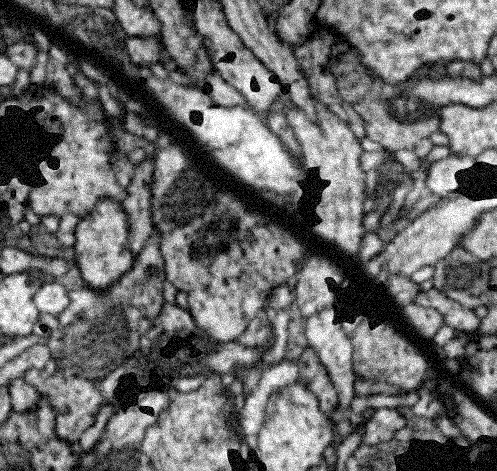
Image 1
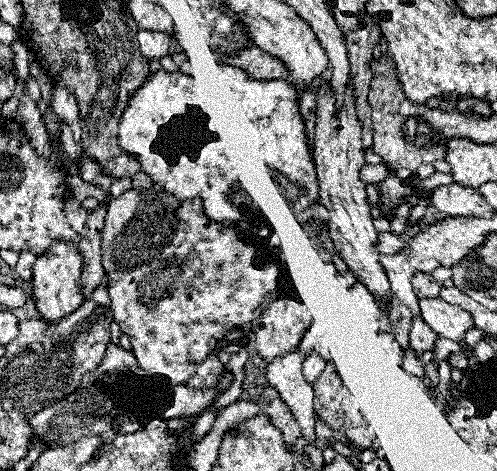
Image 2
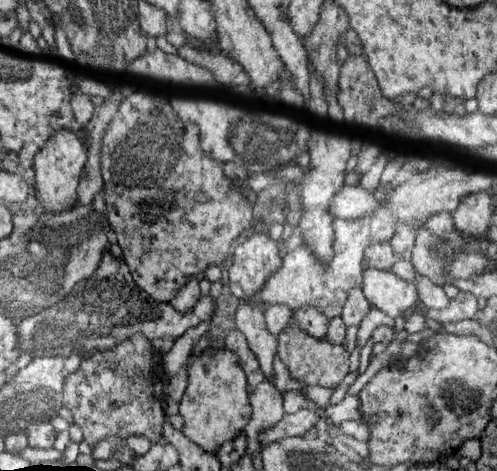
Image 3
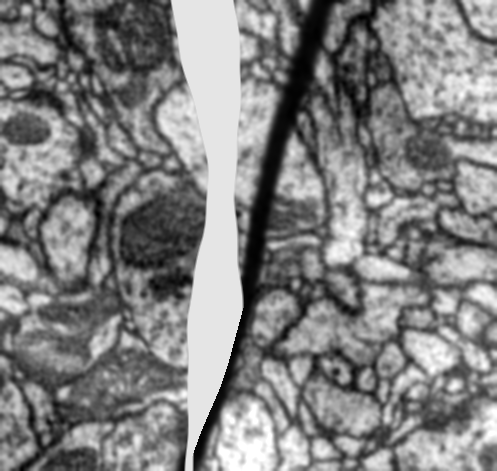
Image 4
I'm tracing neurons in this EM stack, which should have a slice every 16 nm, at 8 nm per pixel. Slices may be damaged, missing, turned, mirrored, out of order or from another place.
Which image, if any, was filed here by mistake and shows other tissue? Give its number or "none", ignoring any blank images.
none

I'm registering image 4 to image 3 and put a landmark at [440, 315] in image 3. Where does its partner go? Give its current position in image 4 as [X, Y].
[481, 378]

